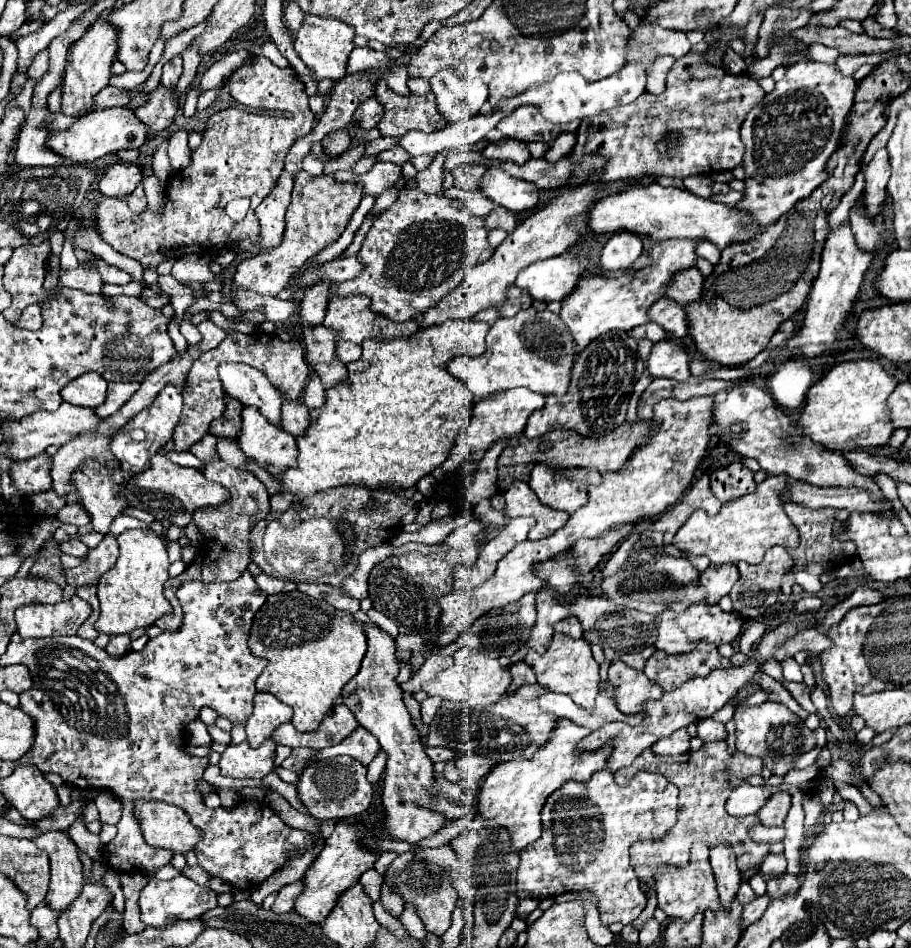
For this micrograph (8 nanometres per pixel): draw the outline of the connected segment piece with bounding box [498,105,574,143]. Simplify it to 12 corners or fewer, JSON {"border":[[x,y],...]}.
{"border":[[518,107],[498,123],[504,137],[524,143],[550,143],[558,133],[572,125],[556,129],[538,107]]}

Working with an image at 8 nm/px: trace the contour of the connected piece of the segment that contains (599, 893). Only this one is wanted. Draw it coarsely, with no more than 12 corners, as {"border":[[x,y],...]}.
{"border":[[636,773],[564,783],[520,851],[518,899],[590,891],[602,925],[646,907],[632,839],[662,839],[678,789]]}

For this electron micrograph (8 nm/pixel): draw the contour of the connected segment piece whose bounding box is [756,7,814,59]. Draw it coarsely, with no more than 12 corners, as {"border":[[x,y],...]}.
{"border":[[770,7],[764,13],[756,53],[768,57],[772,35],[804,27],[812,9]]}

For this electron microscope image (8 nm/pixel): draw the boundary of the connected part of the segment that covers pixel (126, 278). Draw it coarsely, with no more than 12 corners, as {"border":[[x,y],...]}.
{"border":[[106,261],[94,263],[104,283],[130,283],[132,275]]}

